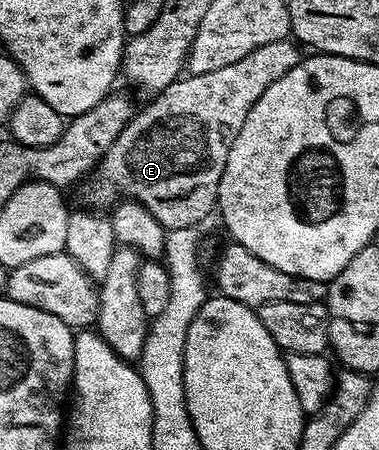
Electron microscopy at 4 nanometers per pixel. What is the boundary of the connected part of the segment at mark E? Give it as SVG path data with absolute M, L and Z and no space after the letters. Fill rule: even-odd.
M291 38L270 41L270 45L262 45L254 49L254 53L246 53L242 61L226 65L226 69L214 69L214 73L201 75L188 73L171 83L165 91L148 101L140 112L137 110L131 116L120 136L100 159L94 176L96 175L96 187L100 190L101 201L112 205L117 202L116 194L127 197L150 209L150 213L154 213L154 217L166 229L203 224L203 219L211 211L213 214L217 206L218 185L222 181L226 157L230 153L234 137L241 135L240 130L248 120L250 109L254 109L261 97L276 86L280 77L290 73L294 65L301 63L302 53L299 50L301 48Z

